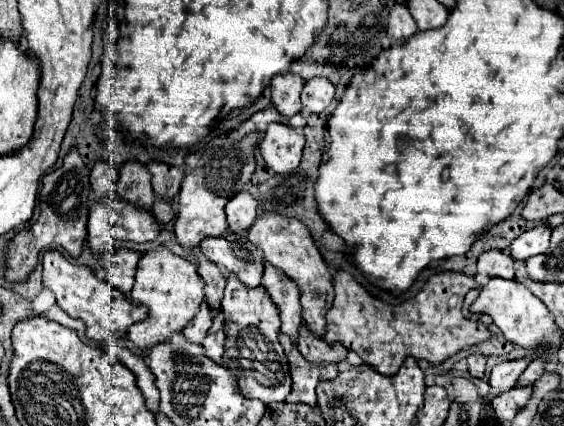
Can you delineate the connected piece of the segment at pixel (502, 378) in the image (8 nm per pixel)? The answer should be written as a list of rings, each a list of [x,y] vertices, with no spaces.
[[[519,357],[519,359],[507,359],[497,363],[491,369],[491,391],[485,395],[485,399],[491,401],[491,397],[499,393],[499,389],[507,389],[507,385],[513,385],[531,361],[533,357]]]

